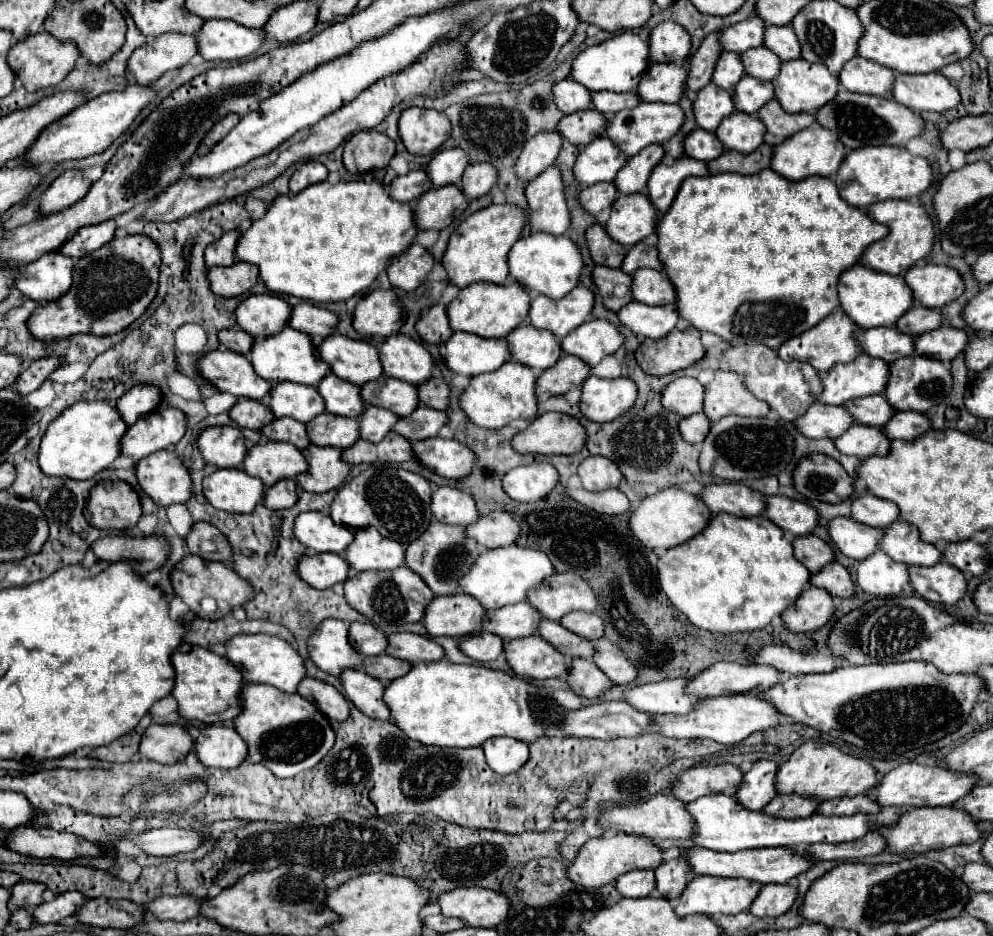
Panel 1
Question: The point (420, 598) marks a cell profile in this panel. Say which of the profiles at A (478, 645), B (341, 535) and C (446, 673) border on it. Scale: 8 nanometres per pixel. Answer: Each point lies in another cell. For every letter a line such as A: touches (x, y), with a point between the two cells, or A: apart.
A: apart
B: apart
C: apart

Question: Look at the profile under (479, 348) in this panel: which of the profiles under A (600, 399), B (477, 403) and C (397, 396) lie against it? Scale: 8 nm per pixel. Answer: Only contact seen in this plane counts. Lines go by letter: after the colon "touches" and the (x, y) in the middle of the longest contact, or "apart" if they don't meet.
A: apart
B: touches (491, 371)
C: apart

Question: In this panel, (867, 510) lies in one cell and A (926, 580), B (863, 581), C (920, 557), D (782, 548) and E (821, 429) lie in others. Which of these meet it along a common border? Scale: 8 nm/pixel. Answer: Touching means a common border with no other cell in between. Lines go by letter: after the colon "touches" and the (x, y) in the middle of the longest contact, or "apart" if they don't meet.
A: apart
B: apart
C: touches (889, 524)
D: apart
E: apart

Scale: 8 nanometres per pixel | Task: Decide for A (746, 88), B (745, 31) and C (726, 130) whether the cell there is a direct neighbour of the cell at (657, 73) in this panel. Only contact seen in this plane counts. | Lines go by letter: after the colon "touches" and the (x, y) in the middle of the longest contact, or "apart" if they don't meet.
A: apart
B: apart
C: apart

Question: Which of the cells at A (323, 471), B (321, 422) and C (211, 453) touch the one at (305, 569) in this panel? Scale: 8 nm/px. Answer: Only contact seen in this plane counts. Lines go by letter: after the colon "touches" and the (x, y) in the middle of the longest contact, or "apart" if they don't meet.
A: apart
B: apart
C: apart

